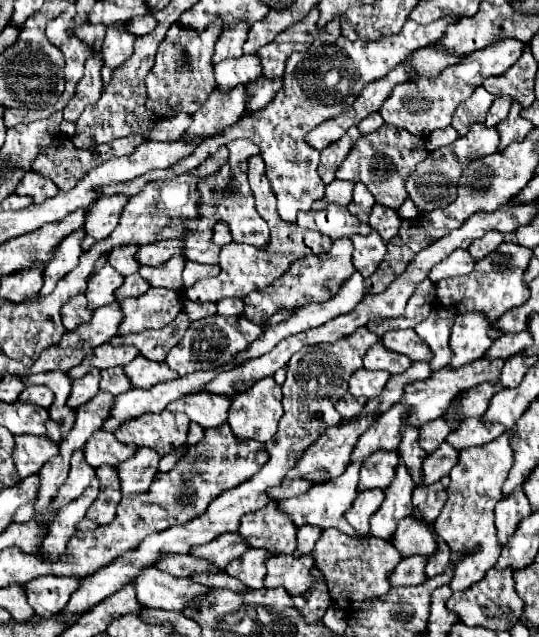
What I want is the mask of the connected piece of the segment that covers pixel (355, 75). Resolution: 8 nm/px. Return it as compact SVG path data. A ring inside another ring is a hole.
M439 19L429 25L419 25L413 21L407 21L401 33L391 37L381 37L379 41L349 41L345 37L339 37L331 45L321 45L313 53L293 53L287 61L285 75L283 75L283 87L277 91L273 101L263 107L261 111L255 111L253 115L247 115L239 123L227 127L221 136L205 138L181 163L175 163L169 171L149 171L149 175L141 175L129 183L121 183L121 187L109 187L109 191L103 191L103 195L135 195L145 187L149 181L157 179L173 179L177 175L189 173L212 156L221 146L222 141L233 141L247 137L261 149L261 157L265 161L266 175L271 183L271 189L277 197L277 211L283 221L295 221L297 211L309 211L315 201L323 197L323 181L317 173L319 165L319 151L309 147L305 141L305 135L315 129L319 123L341 115L347 107L353 105L357 95L365 85L371 81L387 75L397 63L405 61L413 51L435 43L449 23L455 19Z

